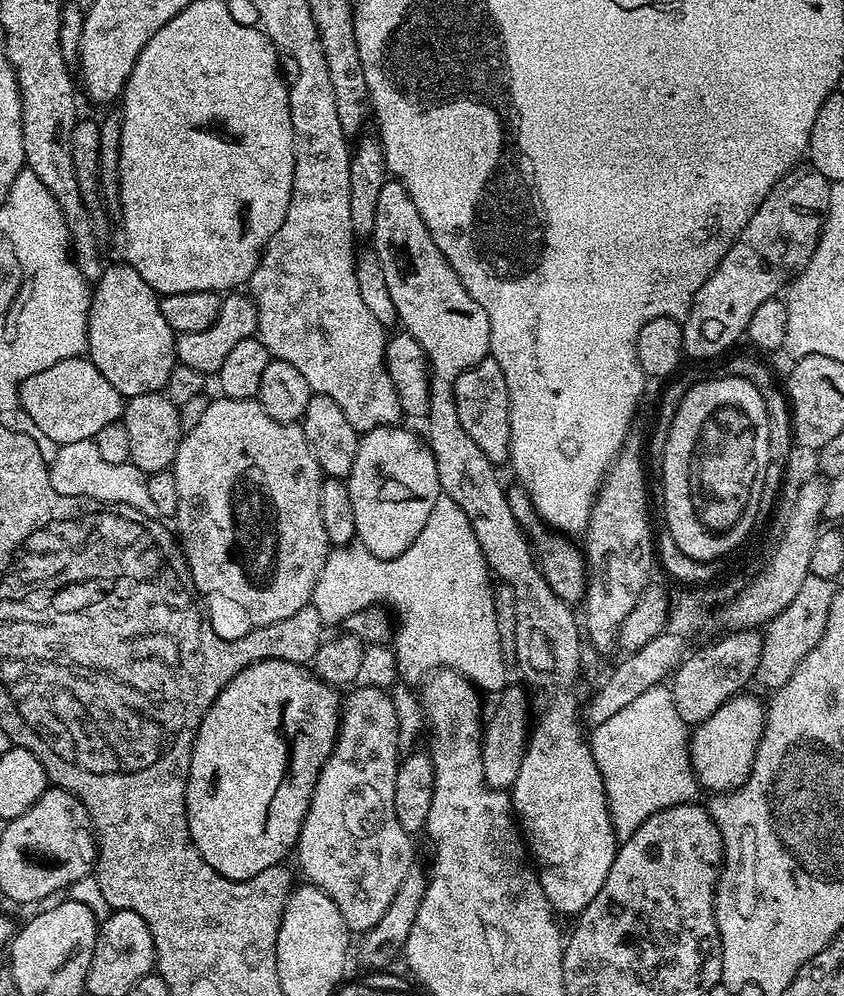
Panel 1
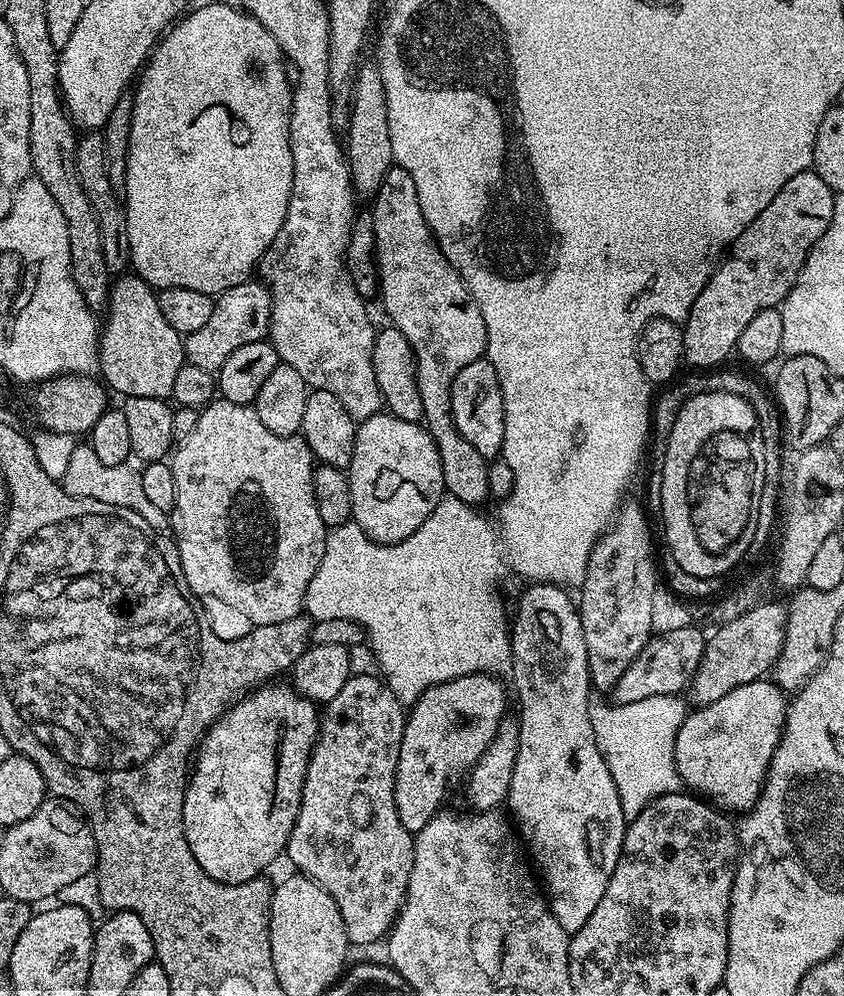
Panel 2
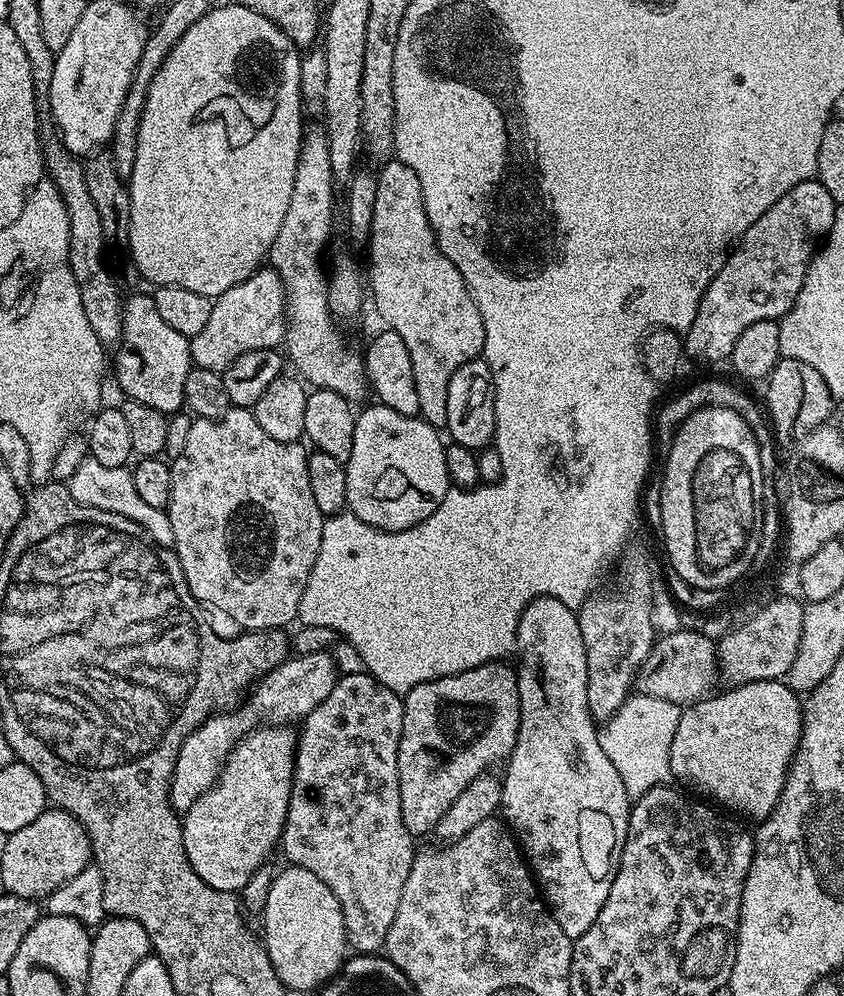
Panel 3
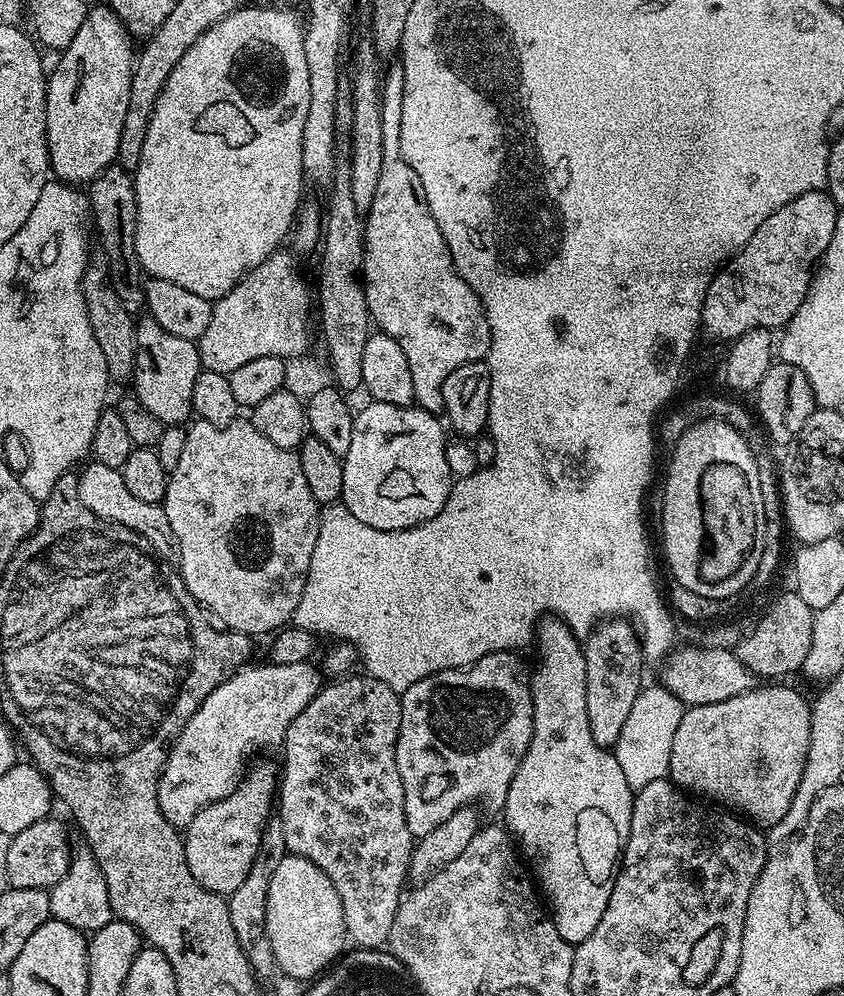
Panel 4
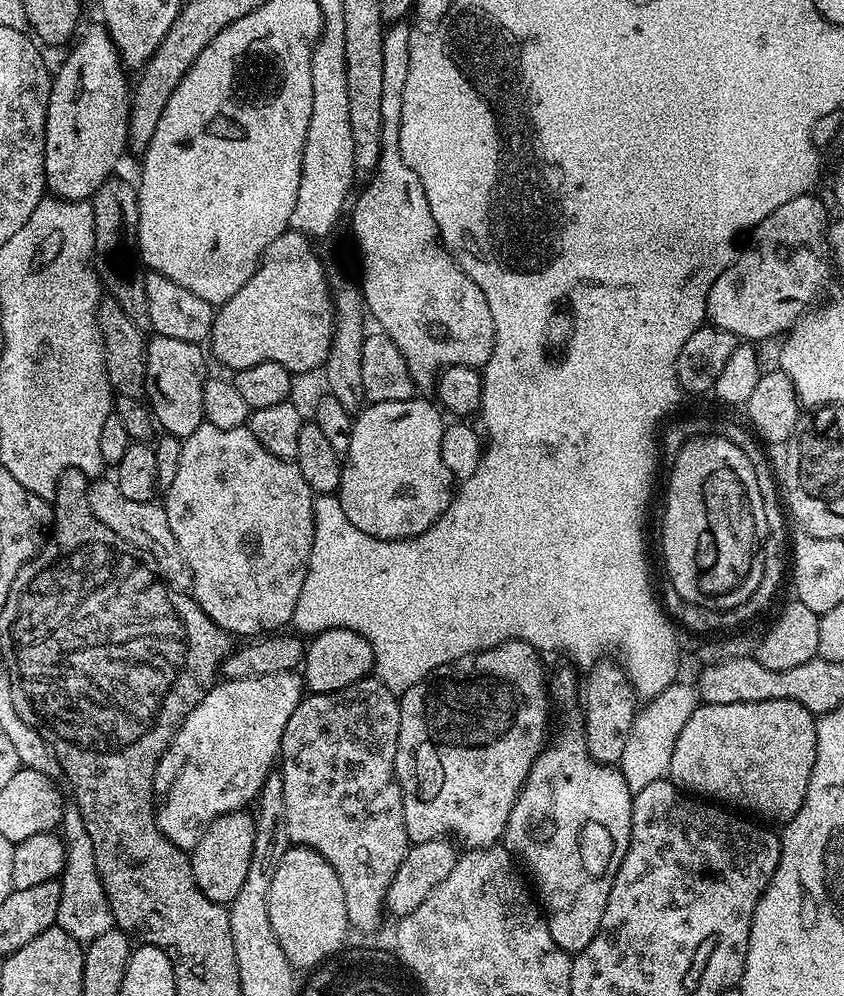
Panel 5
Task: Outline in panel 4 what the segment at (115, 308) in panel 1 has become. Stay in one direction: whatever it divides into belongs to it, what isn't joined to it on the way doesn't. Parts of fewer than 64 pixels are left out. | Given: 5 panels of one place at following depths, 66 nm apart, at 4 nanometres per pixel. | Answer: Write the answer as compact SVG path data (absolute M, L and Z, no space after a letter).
M144 318L144 321L141 319L136 325L136 343L143 351L144 348L148 351L148 360L141 359L134 373L136 399L165 426L187 425L188 416L193 415L194 382L202 370L197 341L178 338L162 330L158 322Z

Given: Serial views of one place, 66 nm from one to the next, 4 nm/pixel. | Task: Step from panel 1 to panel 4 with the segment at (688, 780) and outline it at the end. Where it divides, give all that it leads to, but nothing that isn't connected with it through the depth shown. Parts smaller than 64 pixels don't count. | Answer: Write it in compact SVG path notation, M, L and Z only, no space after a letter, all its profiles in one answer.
M663 686L655 687L641 687L638 698L634 698L630 715L622 725L622 734L618 734L614 749L618 766L622 766L622 774L626 774L626 782L634 790L650 786L650 782L663 780L668 776L670 746L674 746L674 733L678 730L678 722L682 722L684 717L684 703L673 699L672 692Z

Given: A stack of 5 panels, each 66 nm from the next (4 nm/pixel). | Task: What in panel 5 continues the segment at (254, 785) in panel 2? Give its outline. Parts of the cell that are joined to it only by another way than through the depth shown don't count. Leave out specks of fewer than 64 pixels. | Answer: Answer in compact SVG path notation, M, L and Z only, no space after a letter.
M241 810L220 816L201 833L196 847L190 852L190 859L192 861L194 882L198 882L198 890L202 890L202 894L206 894L206 898L210 898L210 902L227 906L238 895L242 882L246 882L246 870L250 870L250 858L254 854L255 829L256 821L253 813L248 810Z

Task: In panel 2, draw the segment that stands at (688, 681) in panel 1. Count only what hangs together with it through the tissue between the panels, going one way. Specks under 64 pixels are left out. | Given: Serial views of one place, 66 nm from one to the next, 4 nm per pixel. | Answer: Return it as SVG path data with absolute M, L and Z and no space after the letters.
M760 602L756 607L725 625L717 627L704 641L702 662L698 662L698 670L690 685L690 693L703 706L710 702L718 702L730 690L738 686L746 686L750 682L767 677L771 673L778 654L782 654L784 627L788 621L787 607L780 604Z

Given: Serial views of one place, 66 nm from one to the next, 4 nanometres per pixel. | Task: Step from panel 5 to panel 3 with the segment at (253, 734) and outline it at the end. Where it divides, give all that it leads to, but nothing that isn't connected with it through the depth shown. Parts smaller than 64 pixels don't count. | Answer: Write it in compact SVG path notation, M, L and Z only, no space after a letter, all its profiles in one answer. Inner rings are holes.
M331 651L305 656L293 655L258 681L247 693L248 701L246 696L235 710L214 714L190 733L179 748L179 756L175 762L171 782L172 807L178 812L185 812L203 792L210 790L232 749L252 729L269 724L287 725L289 722L303 721L310 710L314 710L314 706L319 706L329 696L330 690L334 690L338 679L336 660L332 655ZM236 710L237 712L232 712Z

